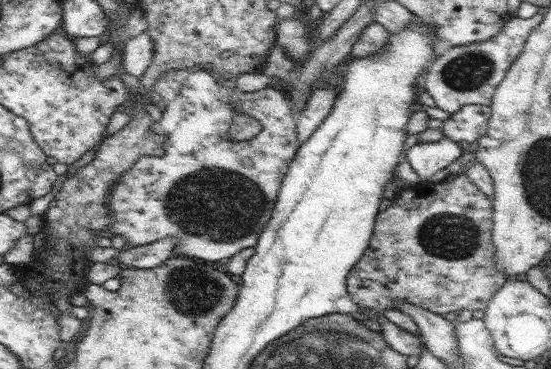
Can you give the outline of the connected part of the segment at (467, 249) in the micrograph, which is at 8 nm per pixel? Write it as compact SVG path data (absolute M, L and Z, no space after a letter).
M466 172L461 173L461 175L455 177L455 179L449 179L443 182L427 181L424 184L414 187L401 188L396 199L392 200L391 205L377 214L375 229L369 240L369 247L365 250L365 253L363 253L363 257L353 265L351 271L349 271L349 275L347 275L346 286L351 299L353 299L354 303L359 308L365 308L377 313L385 313L389 308L398 308L397 303L413 303L412 305L423 307L443 317L453 317L464 310L471 312L485 310L493 294L499 291L499 288L509 279L509 277L505 276L505 274L497 268L495 253L497 248L495 248L495 244L492 240L492 213L492 200L471 181L466 175Z

